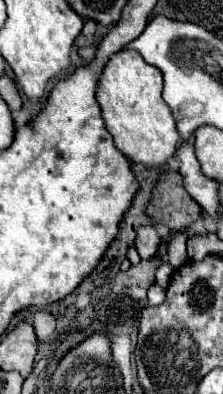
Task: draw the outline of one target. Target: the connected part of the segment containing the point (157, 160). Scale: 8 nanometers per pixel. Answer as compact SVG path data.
M121 49L109 57L103 67L97 85L97 103L103 111L107 131L111 133L115 147L131 161L161 167L177 151L181 137L175 127L169 105L161 97L163 79L161 71L141 59L133 49Z

